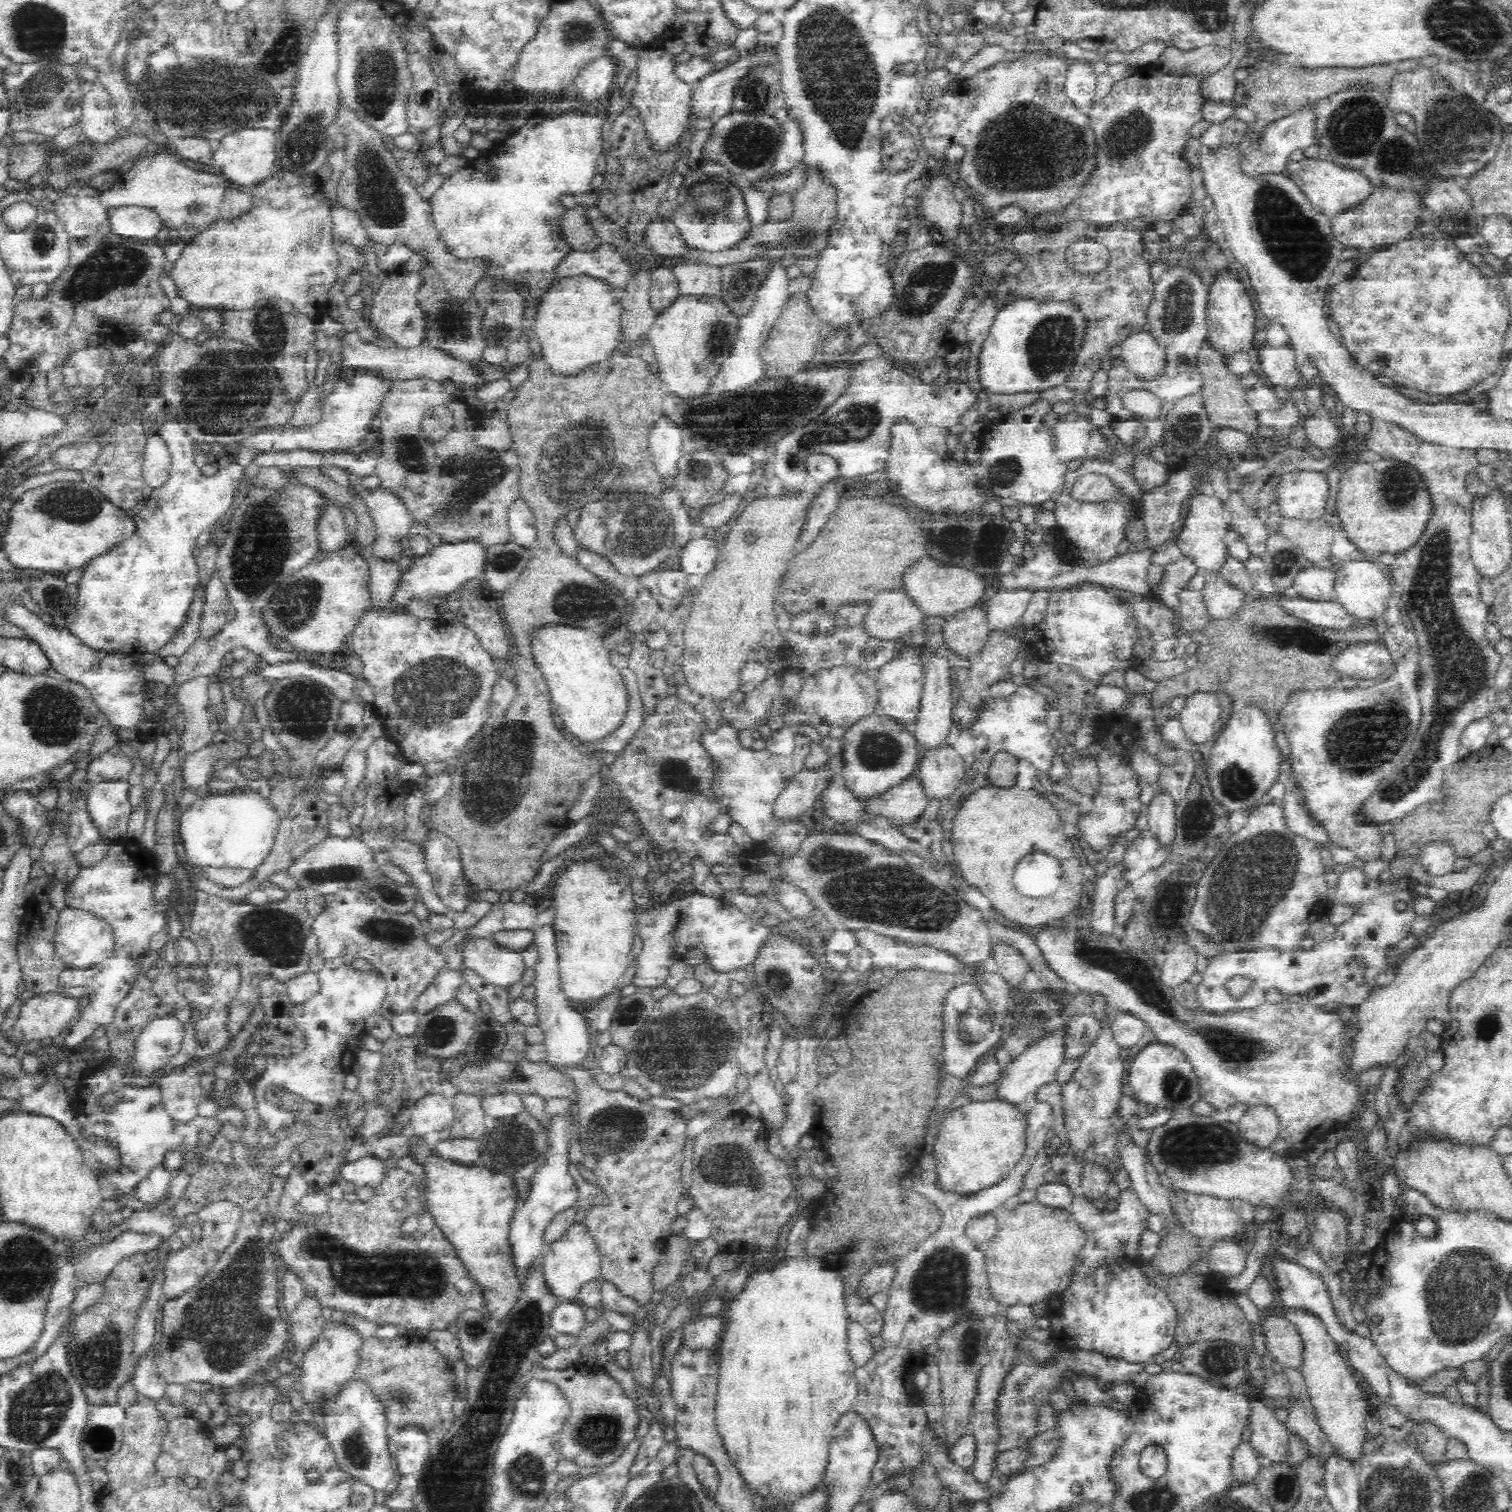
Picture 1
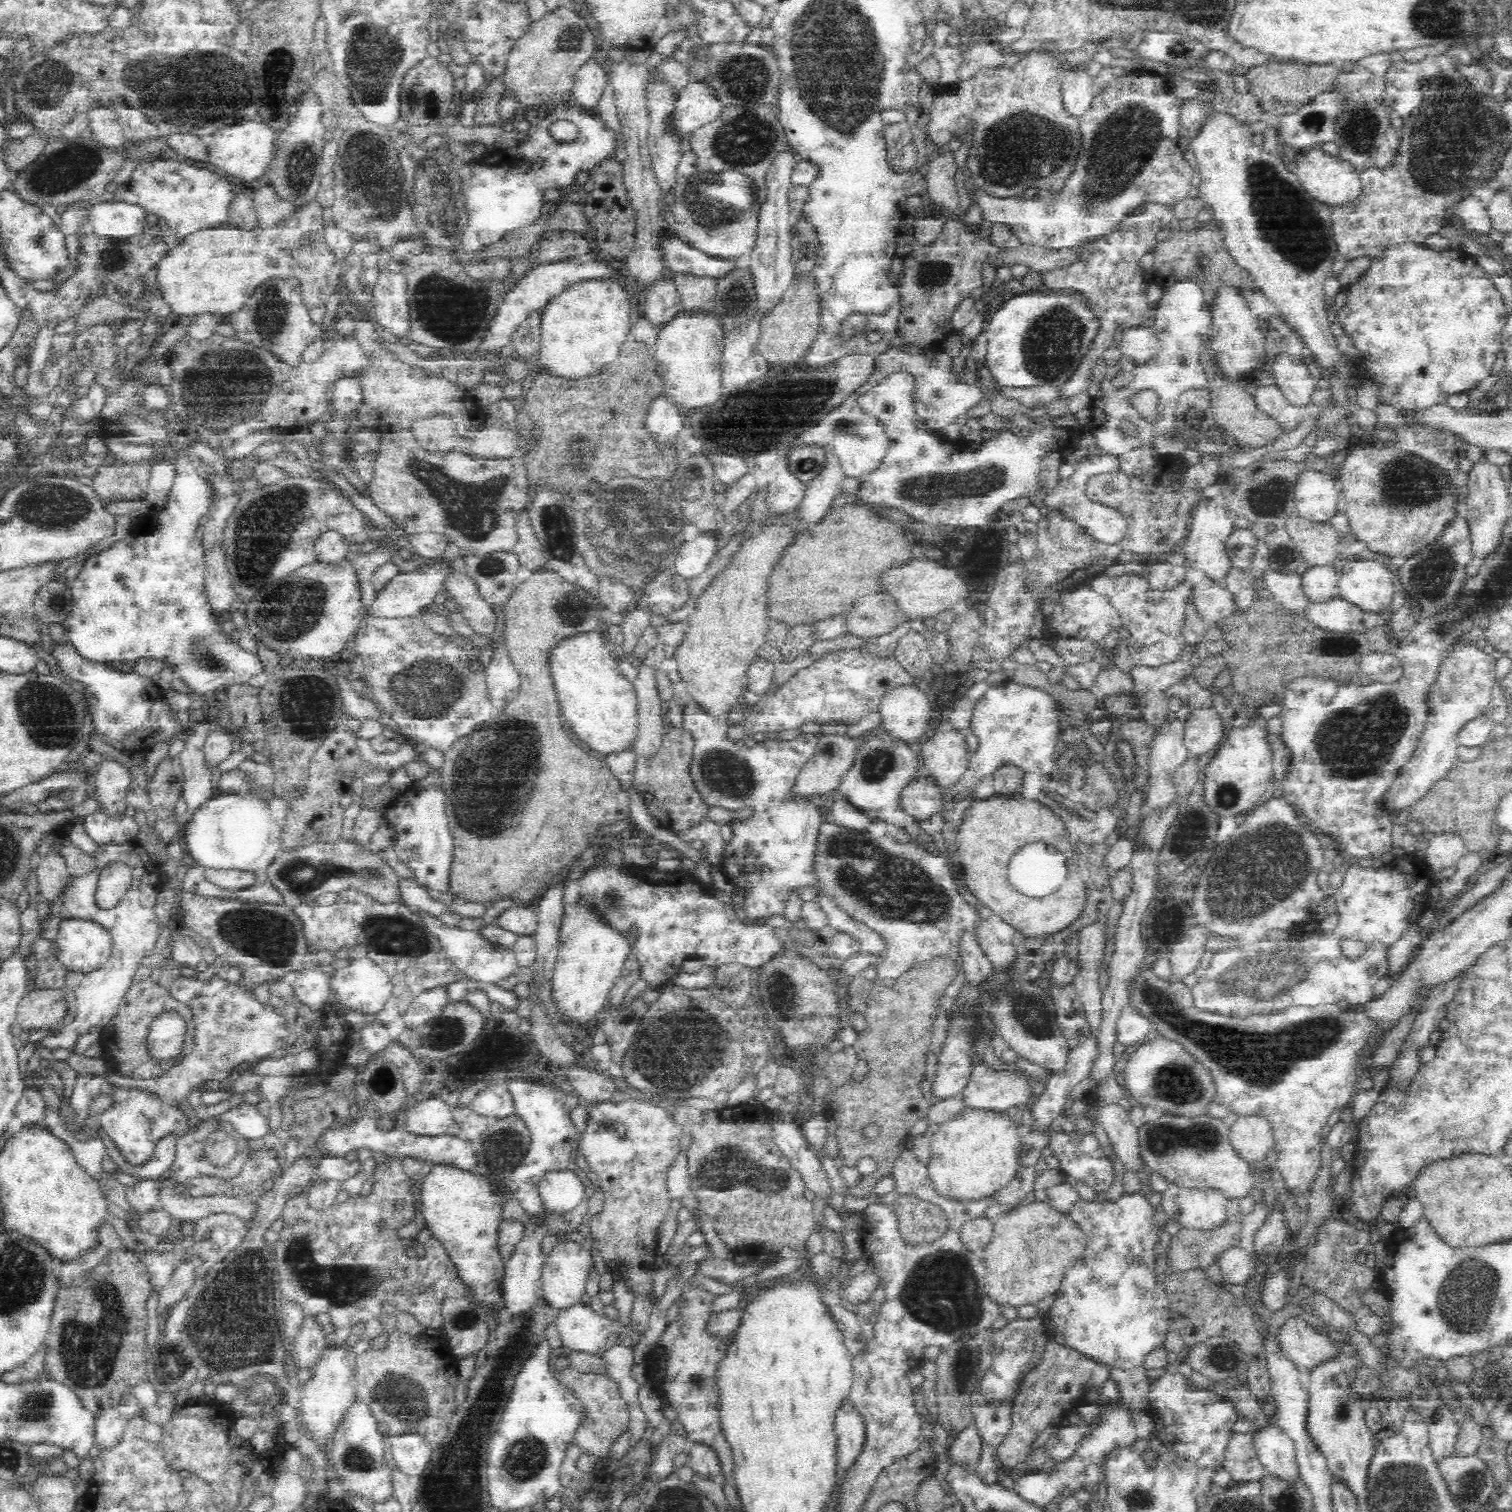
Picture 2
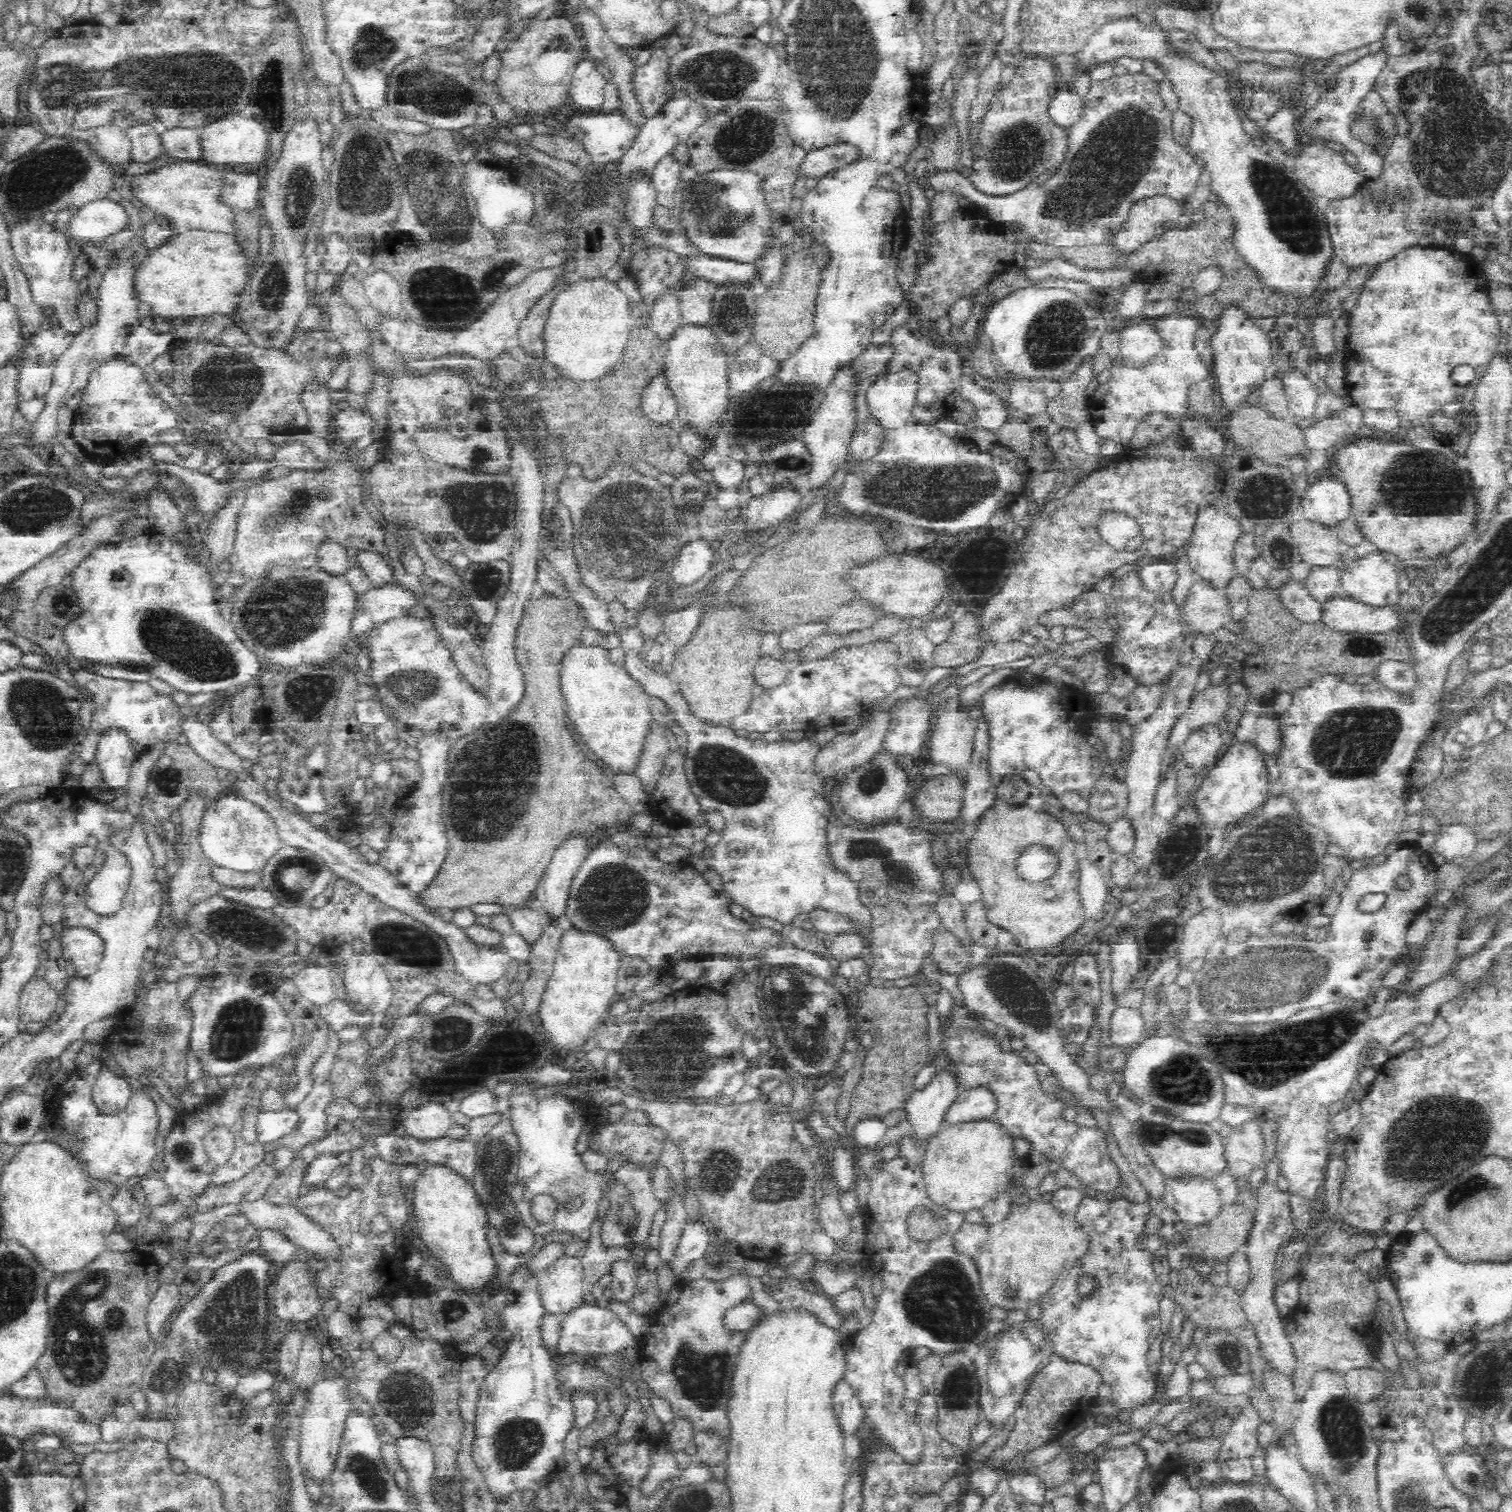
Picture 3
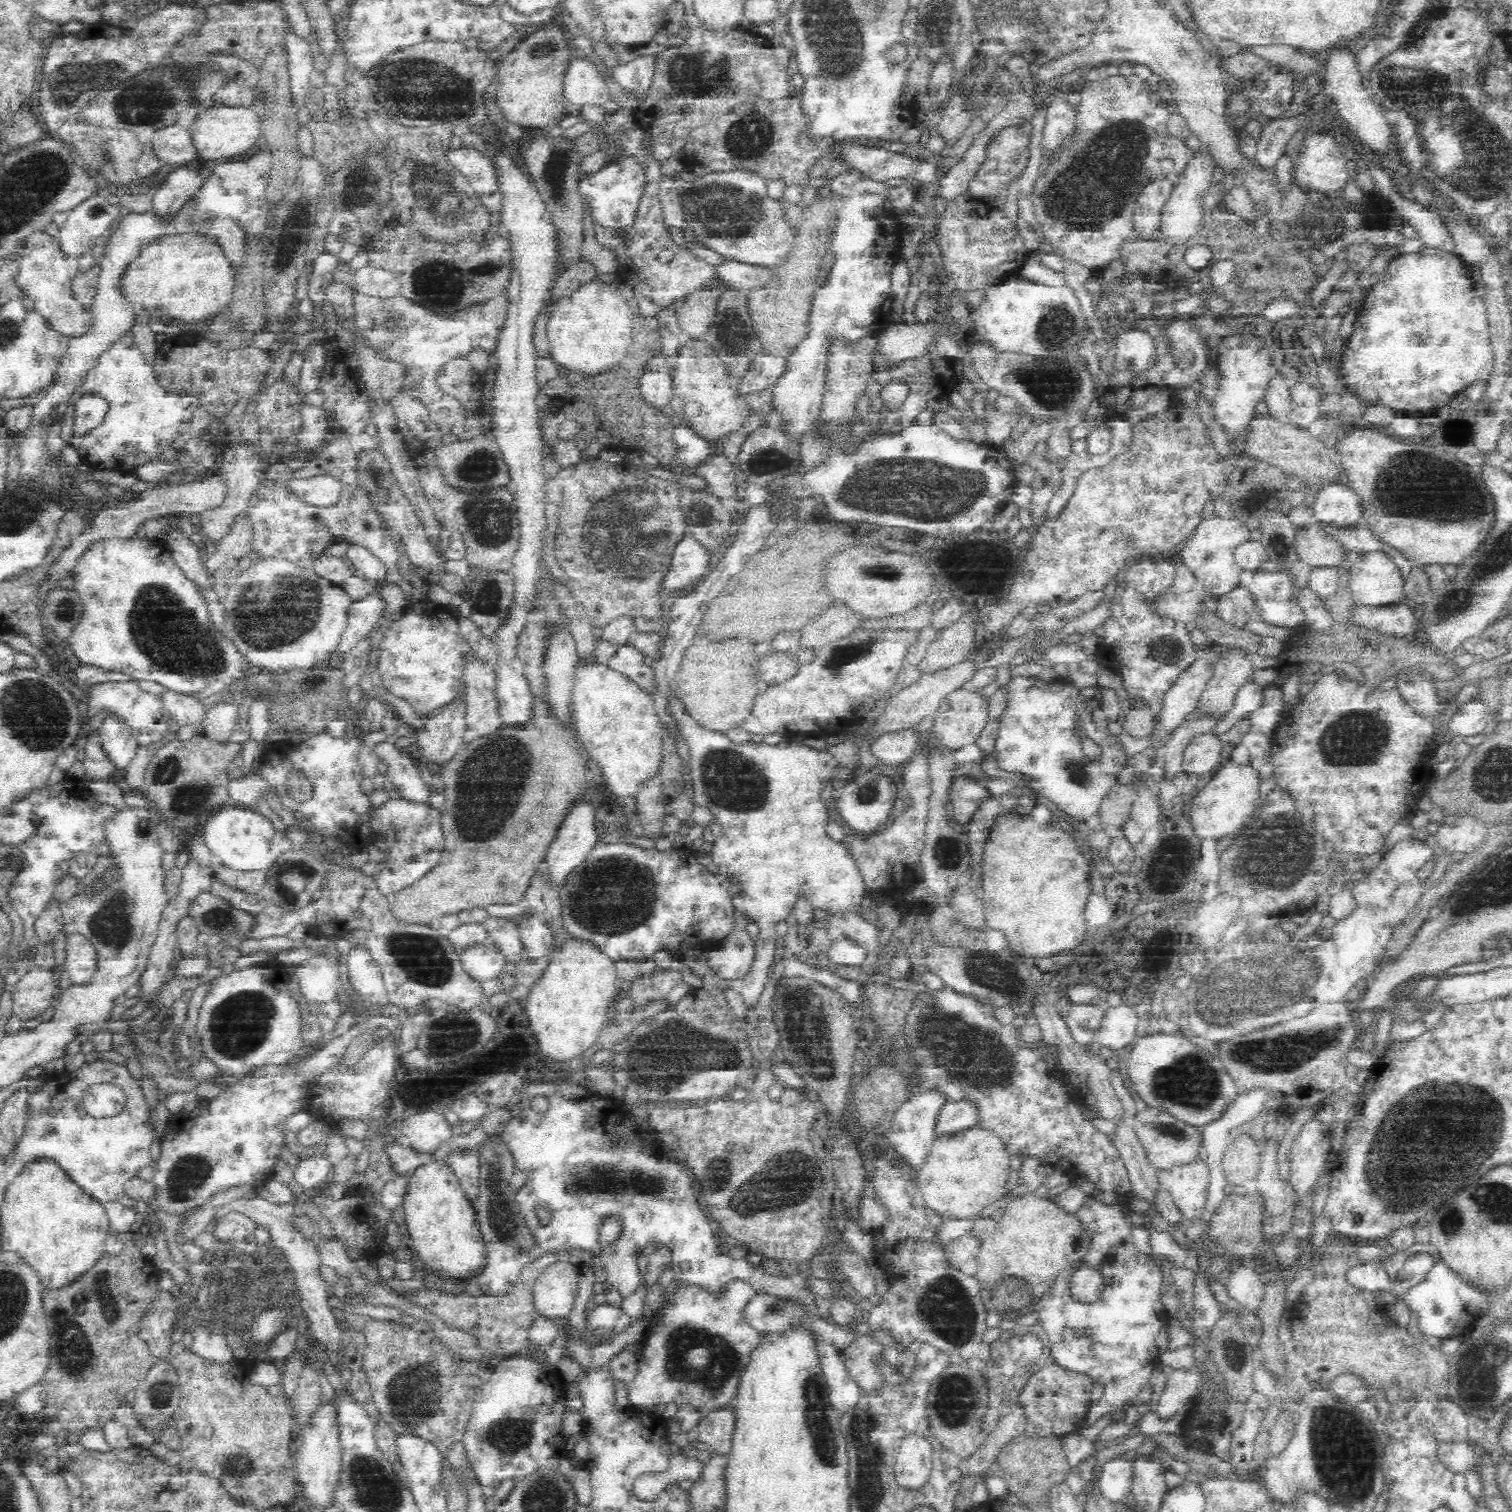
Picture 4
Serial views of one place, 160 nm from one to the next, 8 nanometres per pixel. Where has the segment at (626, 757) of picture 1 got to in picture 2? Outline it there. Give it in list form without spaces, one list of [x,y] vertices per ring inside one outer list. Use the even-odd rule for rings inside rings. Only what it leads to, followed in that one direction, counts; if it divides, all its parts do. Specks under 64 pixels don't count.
[[[670,726],[662,734],[660,750],[654,758],[645,760],[637,758],[634,770],[634,789],[640,792],[647,806],[647,810],[655,818],[657,824],[665,833],[676,834],[678,831],[697,825],[707,818],[710,806],[692,786],[689,775],[689,764],[693,755],[693,738],[691,732],[684,728]]]

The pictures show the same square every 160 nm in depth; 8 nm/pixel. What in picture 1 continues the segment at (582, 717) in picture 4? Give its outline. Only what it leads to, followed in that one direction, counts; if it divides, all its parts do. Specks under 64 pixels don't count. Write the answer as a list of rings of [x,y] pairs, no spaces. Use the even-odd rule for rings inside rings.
[[[552,626],[543,629],[533,639],[536,665],[546,679],[553,711],[556,712],[562,727],[580,743],[598,743],[612,736],[616,730],[621,728],[627,716],[628,689],[622,680],[619,667],[611,662],[603,640],[600,629],[571,628],[570,626]]]

